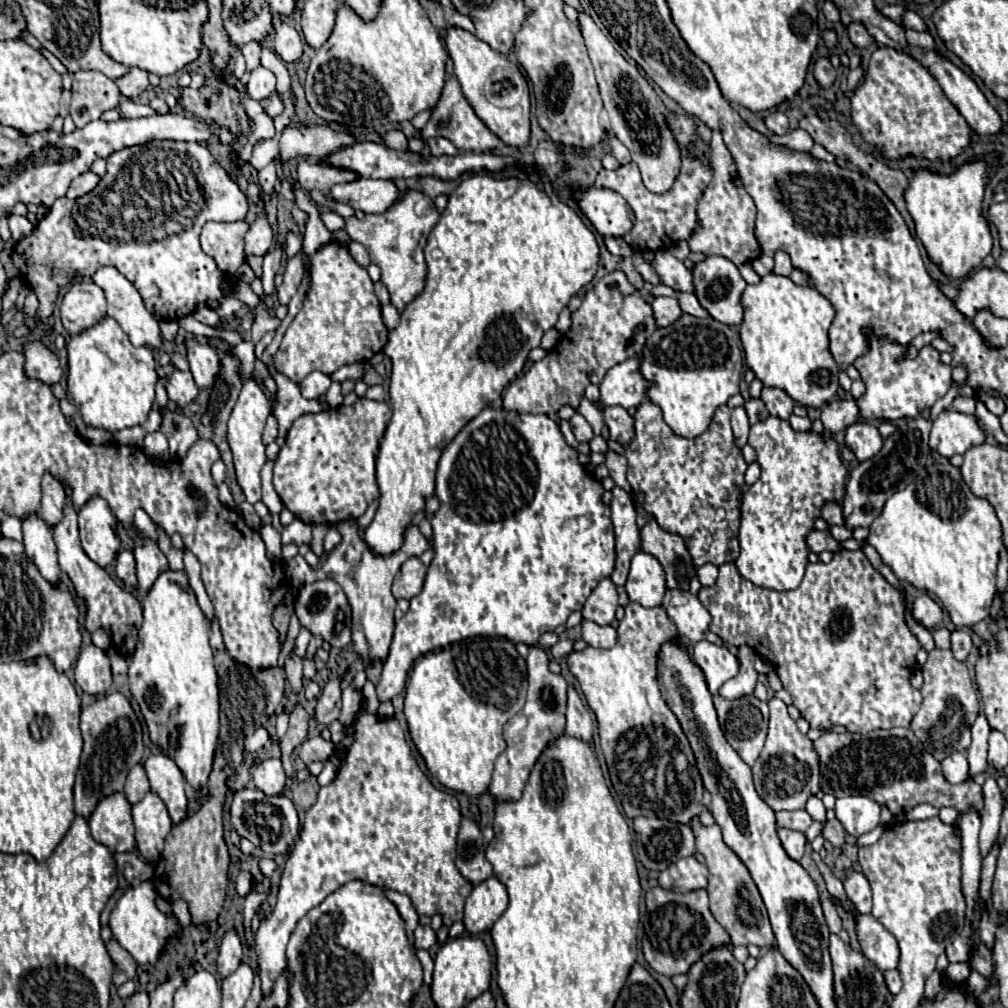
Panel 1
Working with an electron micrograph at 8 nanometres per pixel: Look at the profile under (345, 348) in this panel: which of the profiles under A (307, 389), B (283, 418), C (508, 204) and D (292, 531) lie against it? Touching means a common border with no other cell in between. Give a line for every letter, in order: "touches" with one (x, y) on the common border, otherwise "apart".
A: touches (313, 371)
B: touches (287, 377)
C: touches (385, 343)
D: apart

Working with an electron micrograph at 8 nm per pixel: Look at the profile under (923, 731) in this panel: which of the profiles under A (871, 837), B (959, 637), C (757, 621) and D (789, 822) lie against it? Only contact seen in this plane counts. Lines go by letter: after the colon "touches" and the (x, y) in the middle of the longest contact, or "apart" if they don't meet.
A: apart
B: touches (955, 657)
C: touches (919, 707)
D: apart

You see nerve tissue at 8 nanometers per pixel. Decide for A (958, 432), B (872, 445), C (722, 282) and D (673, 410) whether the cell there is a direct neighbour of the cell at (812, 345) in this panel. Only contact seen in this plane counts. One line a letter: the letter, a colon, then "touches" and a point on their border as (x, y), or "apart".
A: apart
B: apart
C: touches (742, 306)
D: touches (741, 347)

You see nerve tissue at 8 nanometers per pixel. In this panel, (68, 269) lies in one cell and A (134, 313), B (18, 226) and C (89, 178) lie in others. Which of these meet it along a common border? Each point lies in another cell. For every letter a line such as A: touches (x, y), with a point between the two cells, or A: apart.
A: touches (132, 285)
B: touches (25, 235)
C: touches (85, 193)

